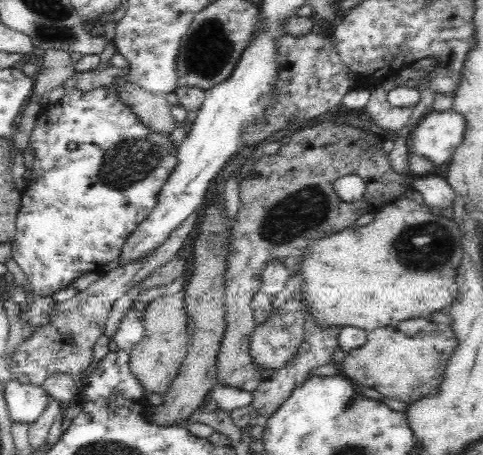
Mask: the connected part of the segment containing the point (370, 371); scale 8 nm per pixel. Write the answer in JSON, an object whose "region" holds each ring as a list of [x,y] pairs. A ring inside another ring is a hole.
{"region":[[[433,313],[400,322],[397,327],[381,327],[367,335],[365,345],[350,351],[341,364],[341,374],[359,387],[373,388],[385,398],[405,404],[435,397],[449,358],[456,350],[458,339],[453,334],[453,318],[447,313]]]}

